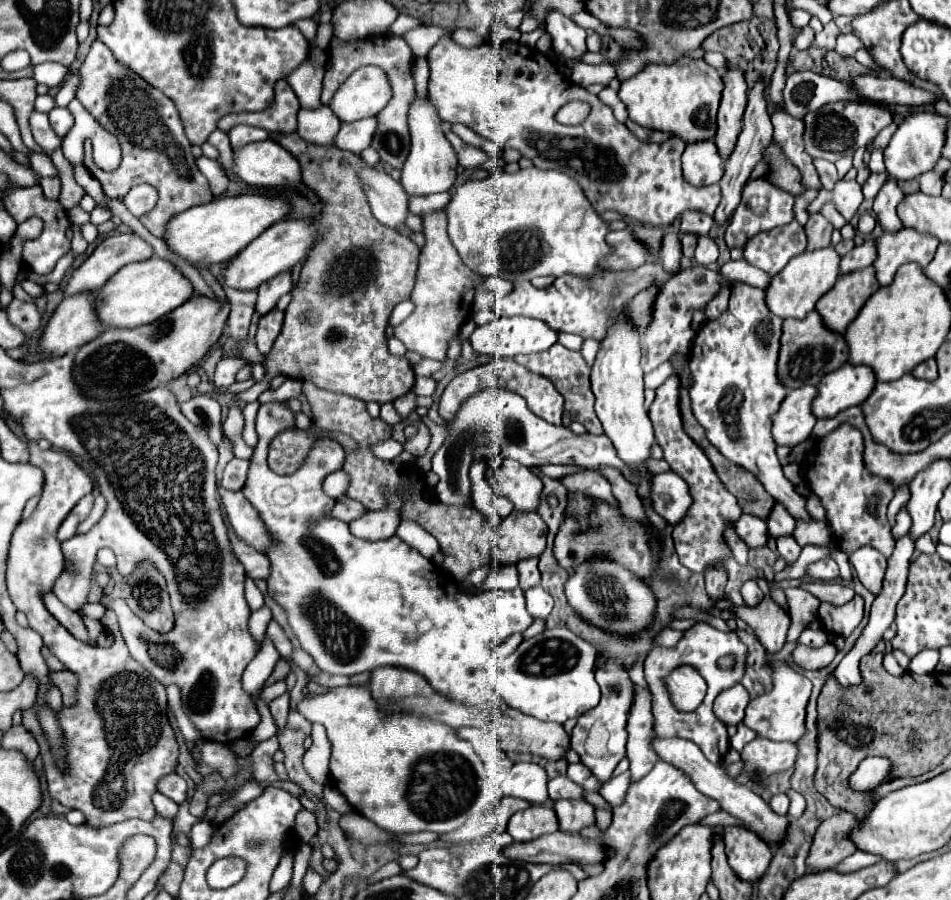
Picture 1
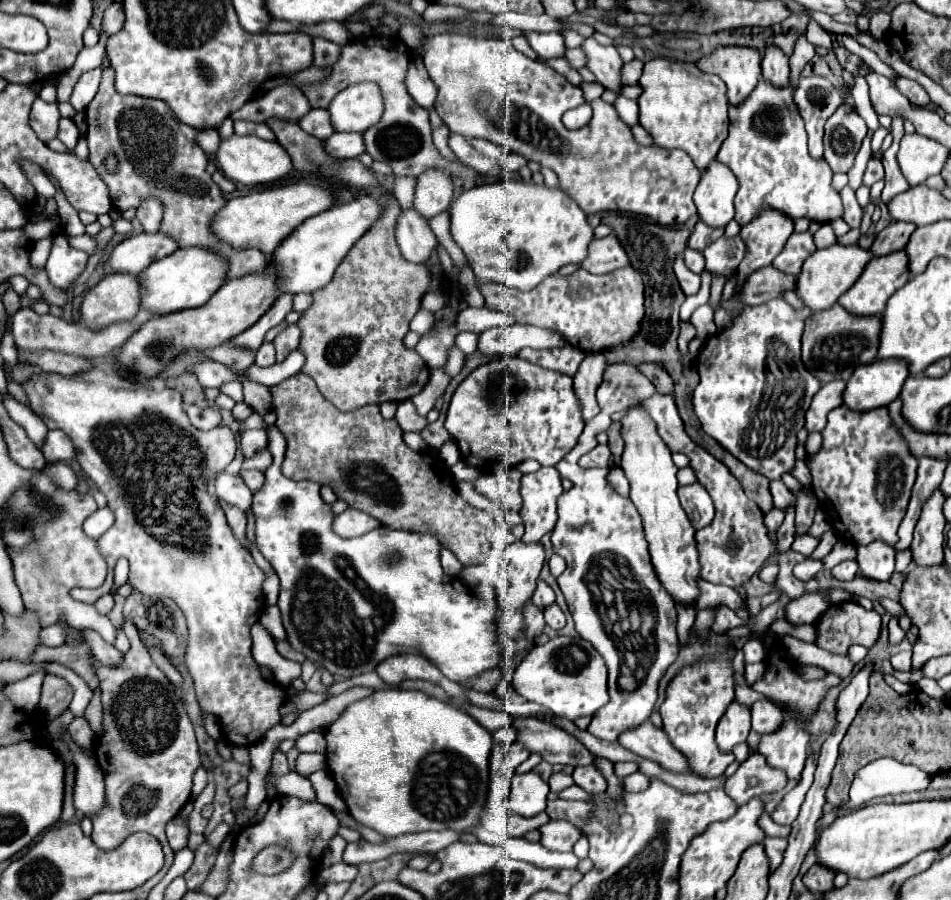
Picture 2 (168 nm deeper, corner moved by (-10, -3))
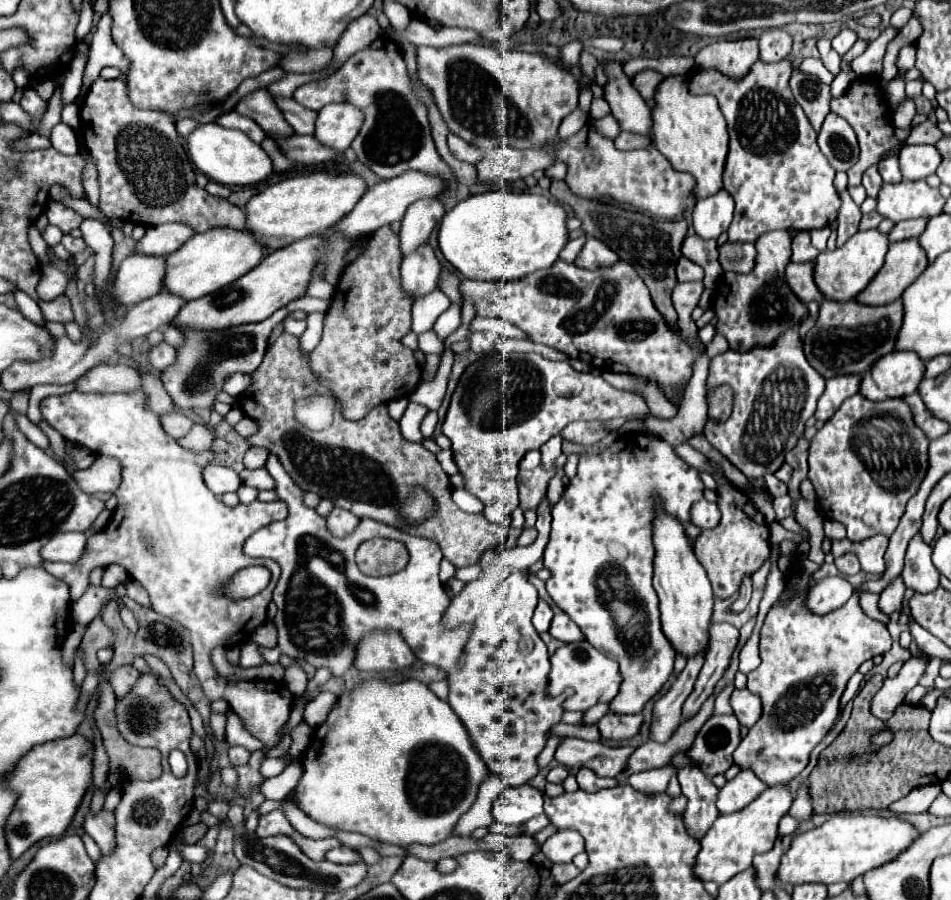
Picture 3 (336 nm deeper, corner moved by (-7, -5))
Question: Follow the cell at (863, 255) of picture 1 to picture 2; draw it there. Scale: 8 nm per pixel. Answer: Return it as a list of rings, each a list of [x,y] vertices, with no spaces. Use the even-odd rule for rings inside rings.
[[[892,222],[888,228],[884,228],[882,232],[876,234],[870,252],[874,256],[886,256],[892,252],[900,252],[904,250],[910,234],[916,230],[914,224],[908,222]]]

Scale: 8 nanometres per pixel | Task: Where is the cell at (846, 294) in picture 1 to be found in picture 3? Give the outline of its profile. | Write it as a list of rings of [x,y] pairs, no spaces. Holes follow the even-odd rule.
[[[917,238],[891,242],[883,270],[879,270],[877,278],[873,278],[873,282],[863,294],[857,296],[857,300],[871,306],[889,304],[897,300],[927,266],[927,254],[921,250]]]

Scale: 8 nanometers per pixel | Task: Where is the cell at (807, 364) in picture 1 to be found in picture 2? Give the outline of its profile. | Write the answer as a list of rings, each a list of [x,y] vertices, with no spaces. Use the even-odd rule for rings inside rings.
[[[840,304],[824,312],[816,312],[806,320],[802,334],[802,360],[814,376],[826,384],[832,380],[846,380],[858,366],[876,360],[880,334],[880,316],[852,316]]]

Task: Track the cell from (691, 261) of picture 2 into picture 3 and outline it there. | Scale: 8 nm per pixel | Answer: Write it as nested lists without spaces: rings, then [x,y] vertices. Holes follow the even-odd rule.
[[[681,256],[677,262],[677,282],[693,282],[693,280],[703,280],[703,270],[689,258]]]

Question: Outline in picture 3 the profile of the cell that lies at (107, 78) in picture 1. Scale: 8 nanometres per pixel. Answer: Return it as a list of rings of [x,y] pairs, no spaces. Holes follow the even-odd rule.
[[[97,78],[87,96],[85,102],[79,108],[81,116],[81,130],[87,150],[97,162],[99,170],[99,184],[101,184],[101,200],[99,208],[107,218],[121,218],[131,224],[141,226],[159,226],[167,222],[185,222],[195,228],[195,232],[205,232],[217,226],[231,226],[231,228],[245,228],[245,212],[237,206],[233,206],[229,200],[207,194],[201,186],[195,182],[193,166],[187,158],[187,152],[183,148],[183,142],[175,130],[173,120],[169,114],[159,110],[139,110],[129,102],[127,86],[123,78],[117,80],[103,80]]]

